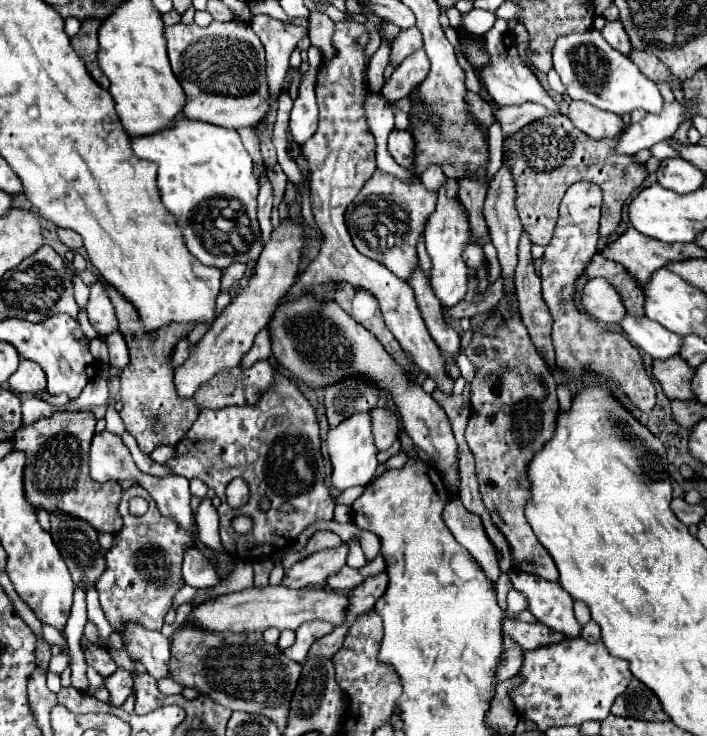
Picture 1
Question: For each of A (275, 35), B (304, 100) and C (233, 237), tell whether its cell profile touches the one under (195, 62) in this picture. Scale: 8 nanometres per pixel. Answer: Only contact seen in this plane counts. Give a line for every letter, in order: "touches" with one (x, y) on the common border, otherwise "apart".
A: touches (265, 59)
B: apart
C: touches (209, 123)

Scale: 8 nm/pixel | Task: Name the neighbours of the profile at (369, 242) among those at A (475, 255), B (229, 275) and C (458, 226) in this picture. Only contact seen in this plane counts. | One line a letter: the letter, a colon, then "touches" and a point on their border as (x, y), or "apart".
A: apart
B: apart
C: touches (432, 212)

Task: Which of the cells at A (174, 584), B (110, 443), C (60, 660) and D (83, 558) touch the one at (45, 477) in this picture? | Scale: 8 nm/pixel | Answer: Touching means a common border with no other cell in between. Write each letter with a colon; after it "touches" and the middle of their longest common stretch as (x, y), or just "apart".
A: touches (120, 514)
B: touches (89, 469)
C: apart
D: touches (77, 518)

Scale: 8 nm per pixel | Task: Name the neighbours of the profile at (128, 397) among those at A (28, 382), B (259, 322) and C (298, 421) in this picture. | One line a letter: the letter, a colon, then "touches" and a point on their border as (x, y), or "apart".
A: apart
B: touches (176, 388)
C: touches (190, 427)

